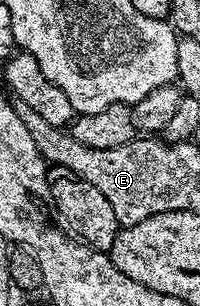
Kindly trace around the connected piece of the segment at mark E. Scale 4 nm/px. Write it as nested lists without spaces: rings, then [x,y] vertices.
[[[24,104],[17,106],[19,115],[24,119],[32,139],[36,139],[38,149],[51,166],[68,167],[68,171],[76,171],[80,179],[88,179],[108,203],[112,203],[112,211],[116,211],[119,226],[135,225],[150,217],[150,209],[146,209],[146,139],[134,139],[129,145],[121,145],[115,149],[96,149],[75,140],[74,137],[63,135],[50,125],[32,107]]]

